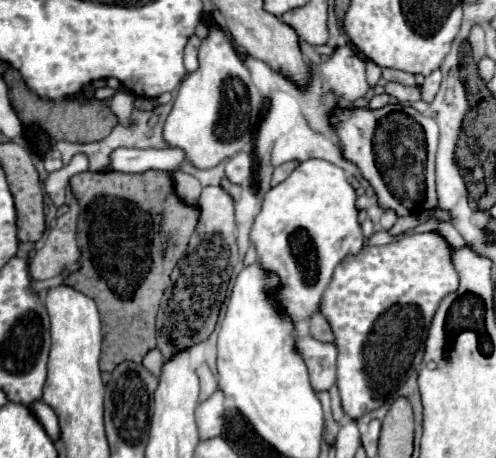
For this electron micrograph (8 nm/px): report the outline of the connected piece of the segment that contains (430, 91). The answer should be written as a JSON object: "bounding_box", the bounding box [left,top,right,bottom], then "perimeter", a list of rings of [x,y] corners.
{"bounding_box":[420,70,442,102],"perimeter":[[[440,70],[432,72],[432,76],[428,76],[428,78],[424,80],[422,90],[420,90],[420,94],[422,94],[422,100],[424,100],[424,102],[432,102],[432,100],[434,100],[434,96],[438,94],[438,88],[440,88],[440,80],[442,80]]]}

